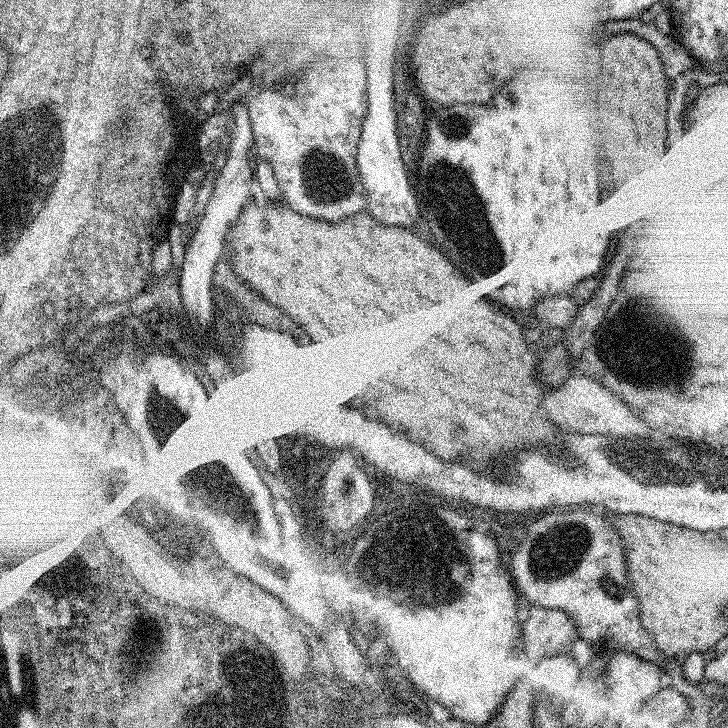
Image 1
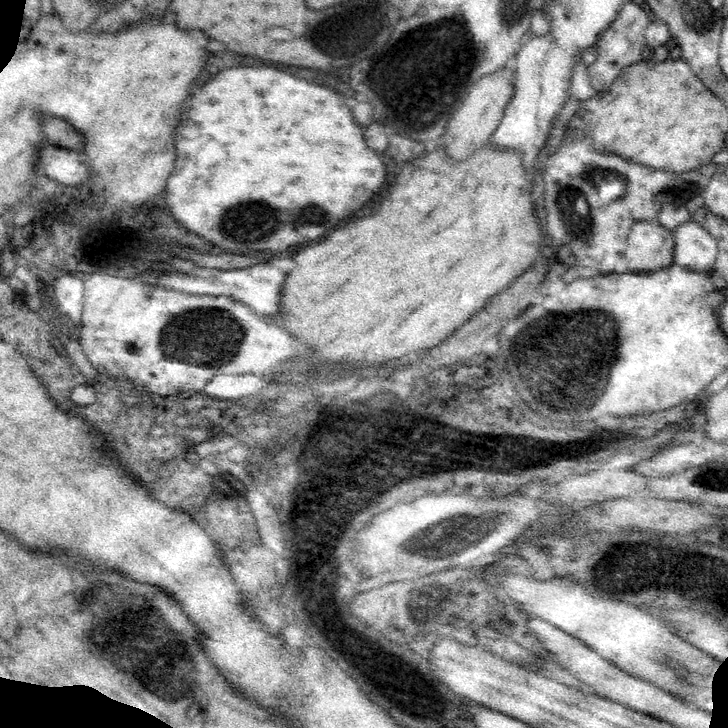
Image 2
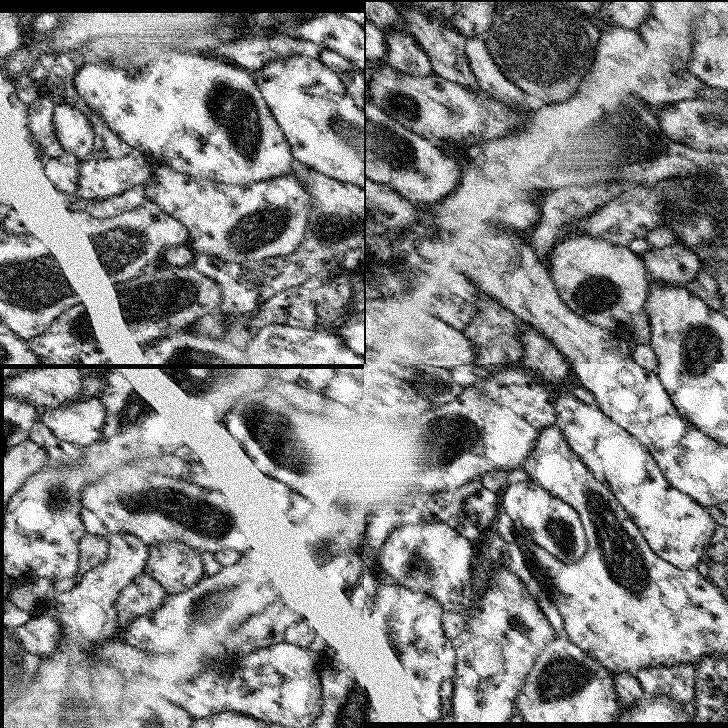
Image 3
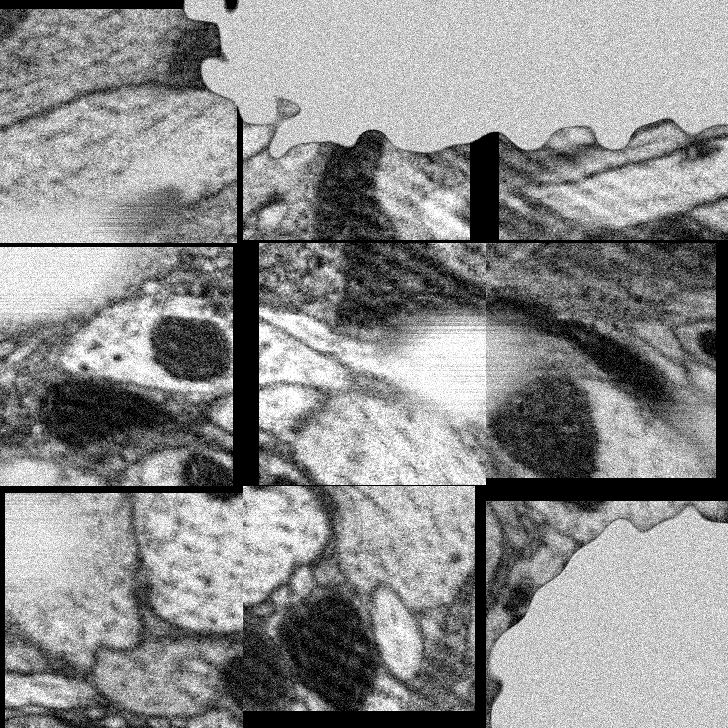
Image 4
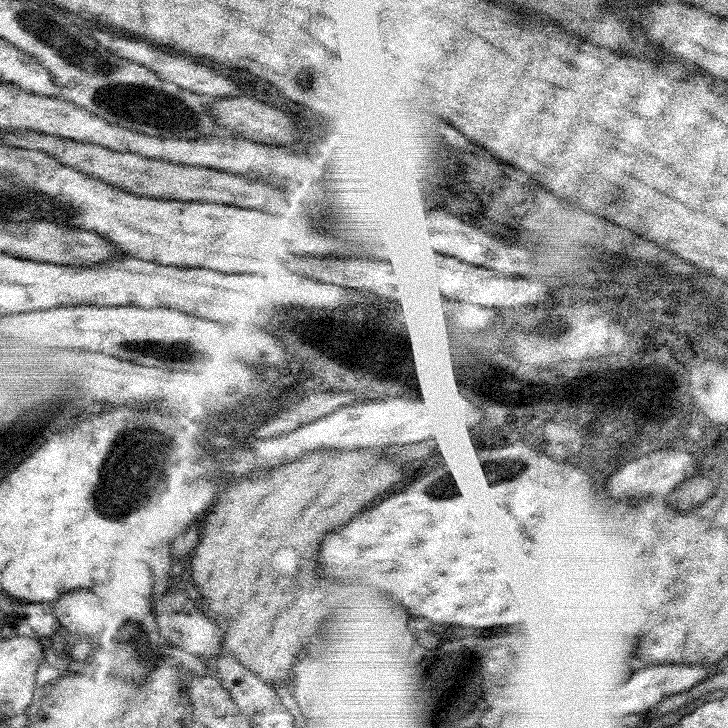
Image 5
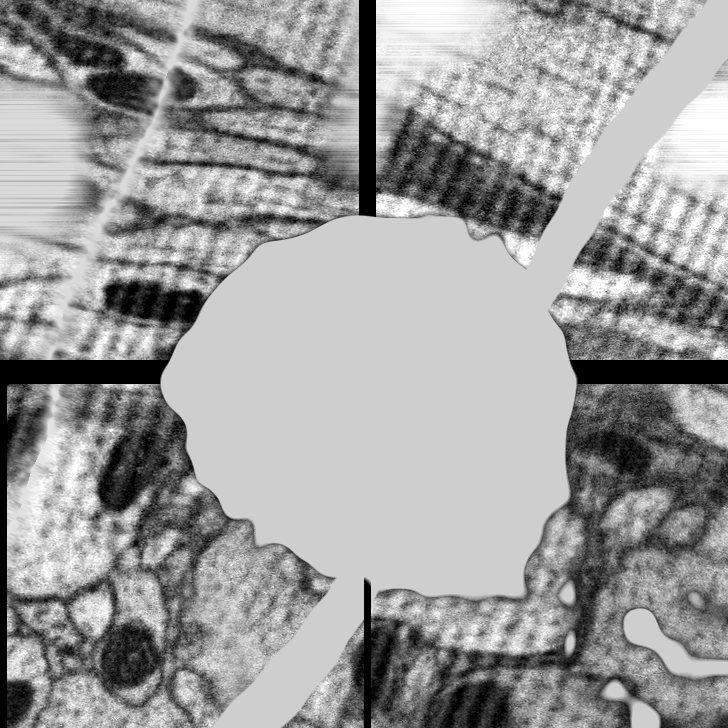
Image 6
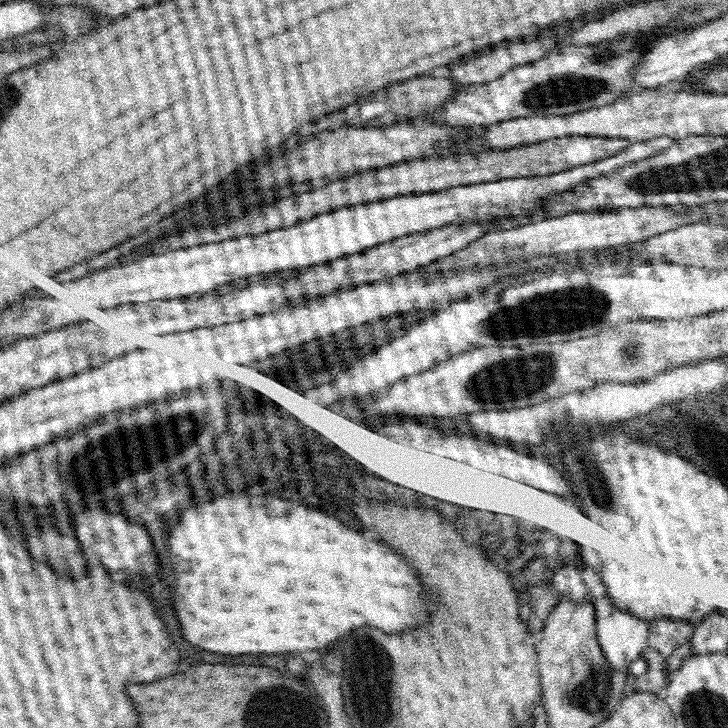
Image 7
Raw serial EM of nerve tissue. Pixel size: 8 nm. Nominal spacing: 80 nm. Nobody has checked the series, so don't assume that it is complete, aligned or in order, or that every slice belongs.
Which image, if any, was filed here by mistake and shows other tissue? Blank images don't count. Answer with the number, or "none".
3

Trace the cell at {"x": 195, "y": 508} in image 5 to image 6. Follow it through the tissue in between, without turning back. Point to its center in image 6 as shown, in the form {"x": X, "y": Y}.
{"x": 158, "y": 546}

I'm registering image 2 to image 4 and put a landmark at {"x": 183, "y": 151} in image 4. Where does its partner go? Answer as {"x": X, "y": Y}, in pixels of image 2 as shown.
{"x": 135, "y": 527}

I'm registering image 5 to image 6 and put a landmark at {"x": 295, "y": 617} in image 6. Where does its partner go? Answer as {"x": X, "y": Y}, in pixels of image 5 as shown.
{"x": 294, "y": 616}

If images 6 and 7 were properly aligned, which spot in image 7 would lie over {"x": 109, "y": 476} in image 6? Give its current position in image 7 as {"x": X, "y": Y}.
{"x": 607, "y": 476}

